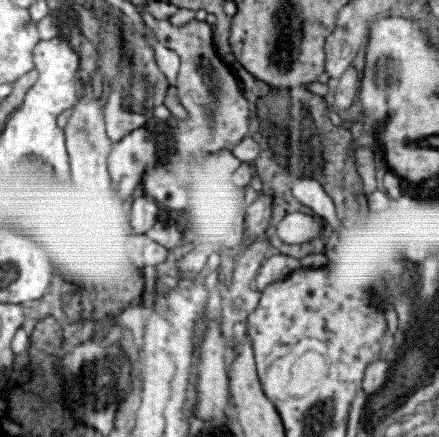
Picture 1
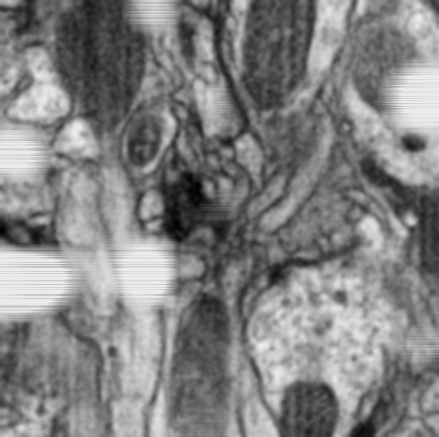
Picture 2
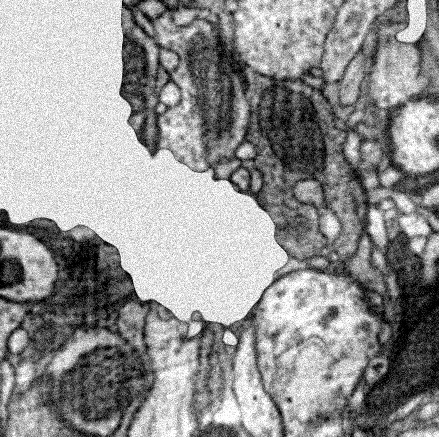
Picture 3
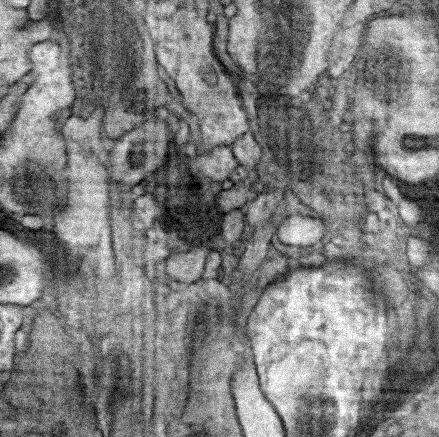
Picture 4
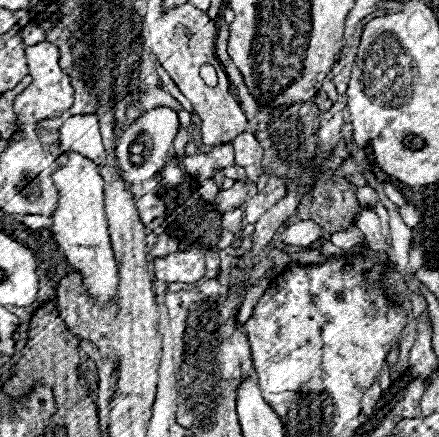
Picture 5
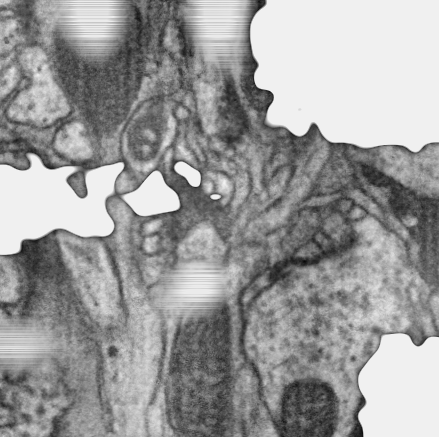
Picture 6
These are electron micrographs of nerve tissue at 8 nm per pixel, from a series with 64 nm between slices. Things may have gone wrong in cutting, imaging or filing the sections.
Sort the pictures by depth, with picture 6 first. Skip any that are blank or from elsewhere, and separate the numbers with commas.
6, 2, 5, 4, 1, 3

